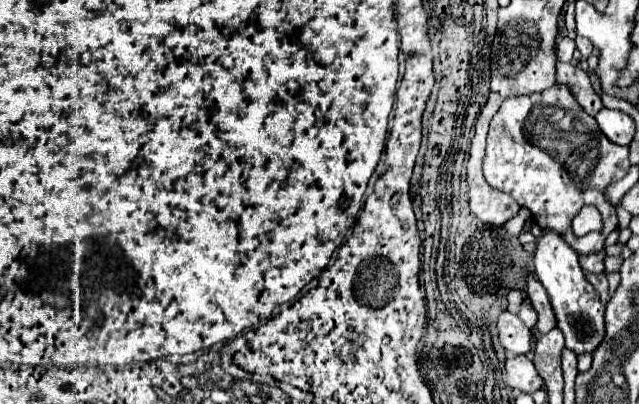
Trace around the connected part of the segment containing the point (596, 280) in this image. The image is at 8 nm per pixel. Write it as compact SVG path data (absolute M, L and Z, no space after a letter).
M586 273L586 279L592 283L592 287L598 291L602 305L608 303L610 295L608 295L608 281L606 281L606 273Z

